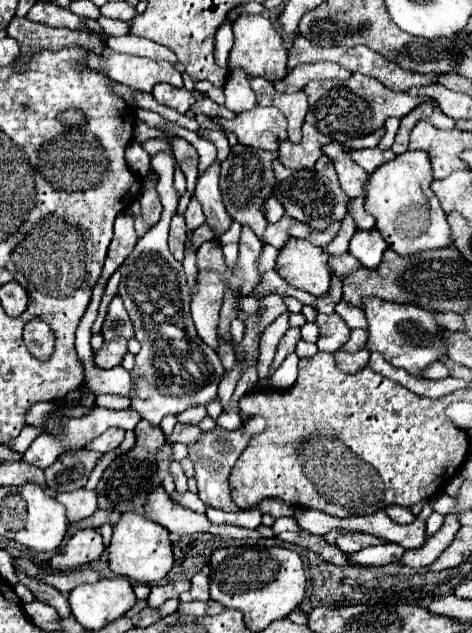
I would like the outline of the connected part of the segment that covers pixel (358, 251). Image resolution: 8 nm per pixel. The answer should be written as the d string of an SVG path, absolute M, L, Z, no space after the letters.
M376 228L356 230L350 240L350 250L364 268L378 268L386 248L388 248L388 244L384 242L384 238L380 236L380 232Z

